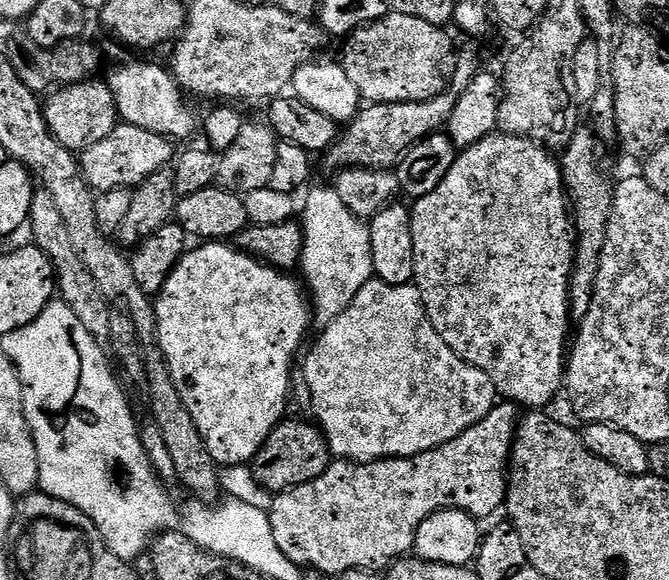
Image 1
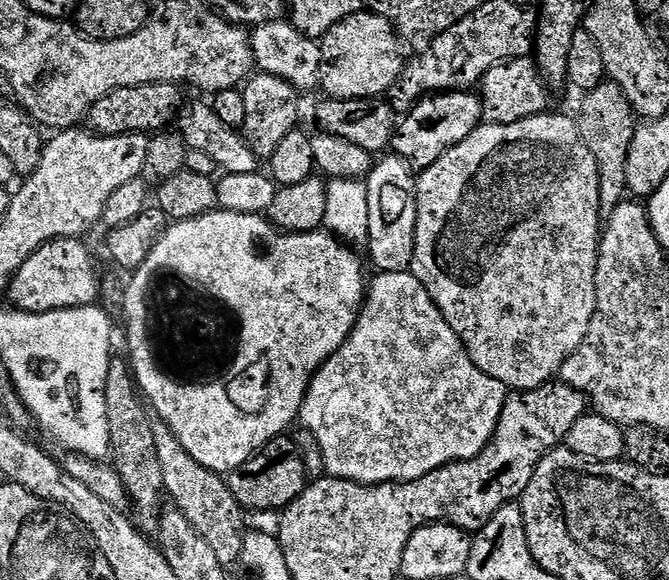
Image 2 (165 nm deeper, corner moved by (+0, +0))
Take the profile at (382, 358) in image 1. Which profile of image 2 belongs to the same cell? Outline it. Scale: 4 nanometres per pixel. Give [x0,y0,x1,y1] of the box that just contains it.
[299,271,509,484]

